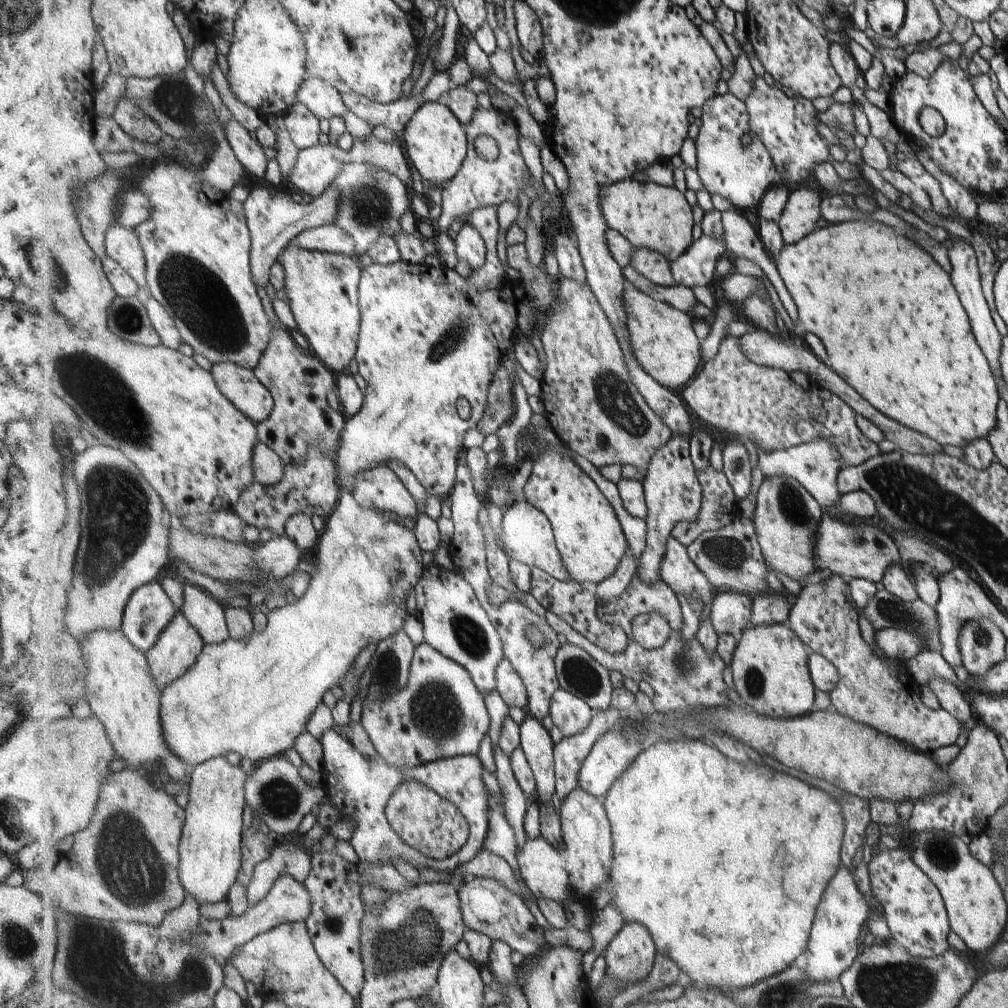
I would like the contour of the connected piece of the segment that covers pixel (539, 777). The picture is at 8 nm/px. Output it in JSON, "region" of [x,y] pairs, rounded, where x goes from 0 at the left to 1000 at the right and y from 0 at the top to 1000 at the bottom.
{"region":[[[528,708],[522,710],[516,718],[516,740],[521,745],[532,772],[533,790],[539,800],[552,786],[552,762],[550,740],[547,728],[541,724],[537,715]]]}

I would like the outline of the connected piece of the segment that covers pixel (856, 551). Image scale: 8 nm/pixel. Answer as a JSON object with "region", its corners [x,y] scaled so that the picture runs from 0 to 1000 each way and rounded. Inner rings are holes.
{"region":[[[817,508],[810,528],[810,543],[808,544],[810,559],[813,564],[818,563],[826,570],[835,571],[839,575],[860,574],[875,577],[878,564],[890,559],[893,561],[893,552],[885,533],[874,524],[854,518],[838,518],[822,508]]]}

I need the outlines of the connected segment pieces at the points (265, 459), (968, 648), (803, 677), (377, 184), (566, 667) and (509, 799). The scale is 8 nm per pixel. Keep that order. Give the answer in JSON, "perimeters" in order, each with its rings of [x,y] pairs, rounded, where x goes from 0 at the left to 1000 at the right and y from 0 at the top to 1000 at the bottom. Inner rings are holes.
{"perimeters":[[[[257,438],[252,448],[254,476],[262,481],[274,481],[282,472],[282,456],[262,438]]],[[[970,613],[952,621],[949,639],[954,661],[968,672],[996,654],[999,632],[984,615]]],[[[771,618],[764,620],[749,620],[743,621],[738,625],[737,631],[733,634],[731,643],[728,647],[728,652],[724,663],[726,664],[726,671],[729,679],[729,685],[735,690],[735,697],[745,700],[753,708],[766,710],[766,711],[792,711],[793,709],[798,709],[799,707],[804,707],[809,704],[809,682],[810,679],[806,674],[806,667],[804,666],[803,656],[806,645],[799,639],[798,635],[785,623],[783,618]]],[[[351,162],[350,167],[346,167],[346,171],[342,171],[342,175],[338,175],[338,187],[342,187],[342,194],[338,200],[337,209],[332,222],[340,225],[347,233],[353,236],[355,242],[354,252],[364,252],[366,245],[381,232],[387,232],[390,236],[398,228],[398,214],[408,207],[408,190],[405,184],[398,181],[396,177],[386,170],[370,166],[362,162]]],[[[561,638],[552,651],[557,683],[576,692],[593,705],[607,701],[609,686],[604,664],[575,641]]],[[[491,738],[490,749],[493,759],[492,771],[498,782],[498,796],[502,811],[511,827],[513,842],[516,842],[525,833],[521,825],[524,791],[513,774],[512,766],[508,761],[508,751],[495,738]]]]}

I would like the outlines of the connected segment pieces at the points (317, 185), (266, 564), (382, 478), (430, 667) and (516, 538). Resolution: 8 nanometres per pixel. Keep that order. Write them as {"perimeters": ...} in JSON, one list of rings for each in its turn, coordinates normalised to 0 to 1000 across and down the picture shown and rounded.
{"perimeters":[[[[315,143],[299,148],[287,181],[310,194],[320,192],[346,161],[344,150],[334,144]]],[[[287,531],[269,534],[268,537],[255,541],[256,561],[260,568],[275,575],[281,575],[286,573],[286,570],[292,569],[293,563],[301,554],[299,543],[295,542]]],[[[384,460],[358,467],[353,472],[349,489],[358,502],[394,510],[398,515],[408,513],[414,516],[410,492]]],[[[422,635],[413,641],[403,682],[379,694],[379,685],[366,685],[360,695],[358,718],[374,748],[396,762],[410,762],[457,749],[473,749],[479,733],[485,728],[488,710],[482,690],[469,675],[468,669],[452,655],[441,651]]],[[[523,496],[513,497],[503,504],[498,519],[499,546],[507,556],[511,555],[526,563],[541,564],[547,571],[558,576],[569,575],[559,558],[547,517],[540,508]]]]}

